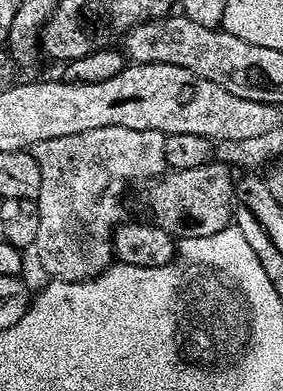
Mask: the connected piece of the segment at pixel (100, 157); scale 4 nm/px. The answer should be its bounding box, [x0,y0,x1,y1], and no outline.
[32,128,166,280]

